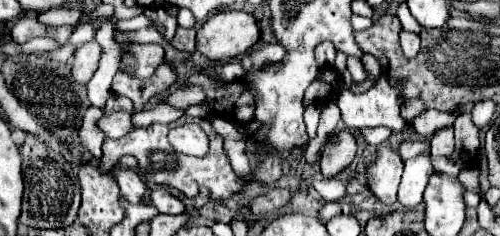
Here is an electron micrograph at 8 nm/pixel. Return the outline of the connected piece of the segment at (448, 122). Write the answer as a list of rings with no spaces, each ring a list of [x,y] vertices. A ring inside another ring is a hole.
[[[424,110],[420,116],[416,116],[412,120],[414,124],[414,130],[418,136],[422,138],[430,138],[436,130],[442,130],[442,128],[450,128],[456,120],[456,112],[438,112],[438,110]]]

